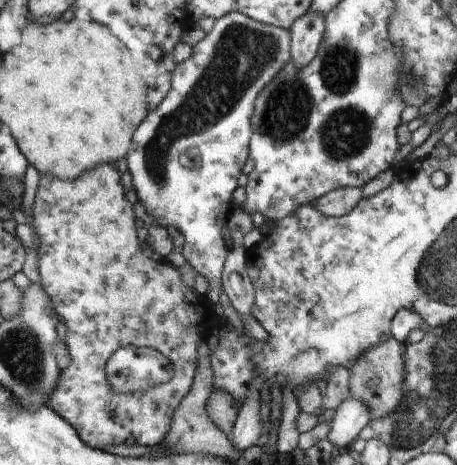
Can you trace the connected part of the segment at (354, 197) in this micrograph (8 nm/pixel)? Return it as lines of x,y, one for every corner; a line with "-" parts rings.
344,187
324,194
314,205
322,215
338,217
350,213
362,198
362,188

